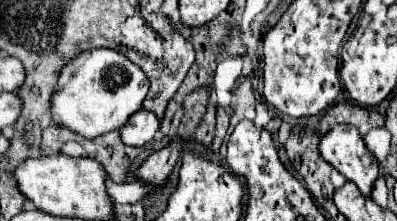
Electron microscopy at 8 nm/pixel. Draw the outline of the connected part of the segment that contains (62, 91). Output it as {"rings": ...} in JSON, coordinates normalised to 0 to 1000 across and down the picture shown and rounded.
{"rings":[[[282,222],[212,231],[156,321],[131,439],[131,529],[146,566],[181,584],[217,629],[237,629],[317,566],[327,520],[358,493],[373,403],[378,367],[368,330],[307,240]]]}

